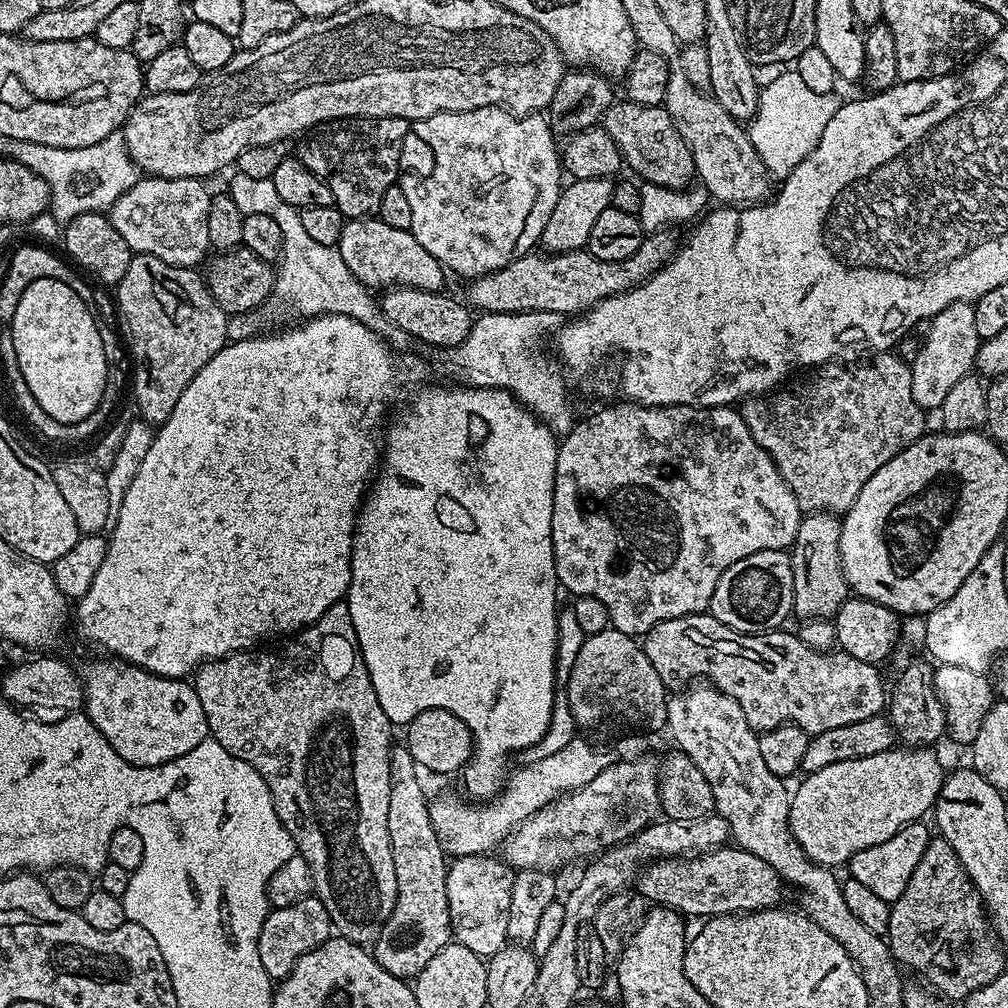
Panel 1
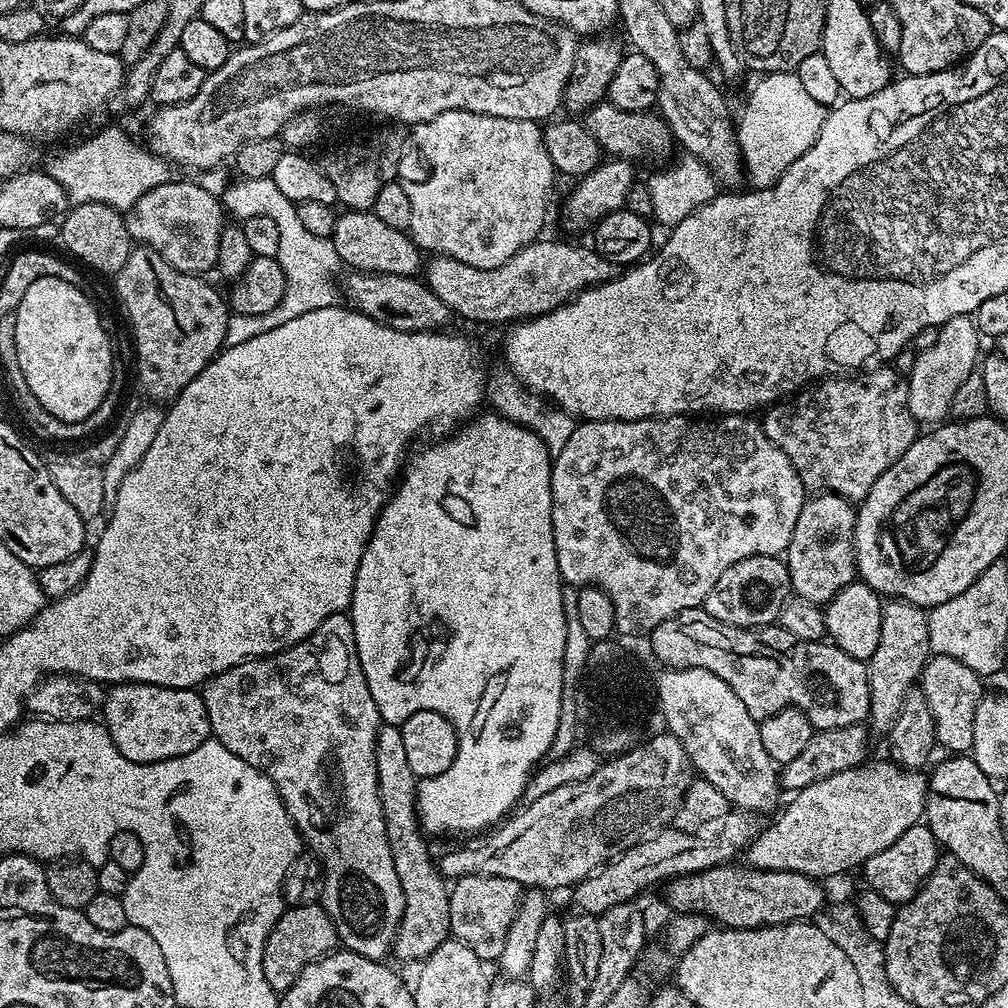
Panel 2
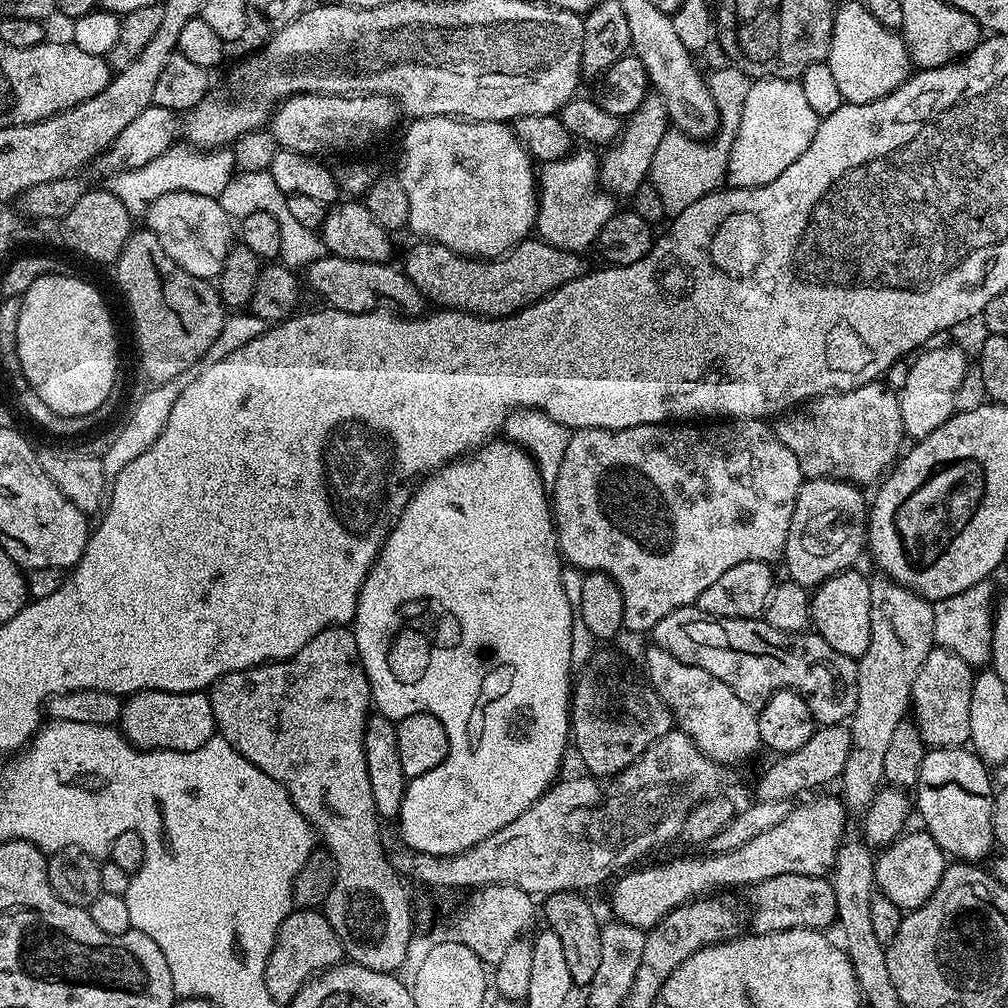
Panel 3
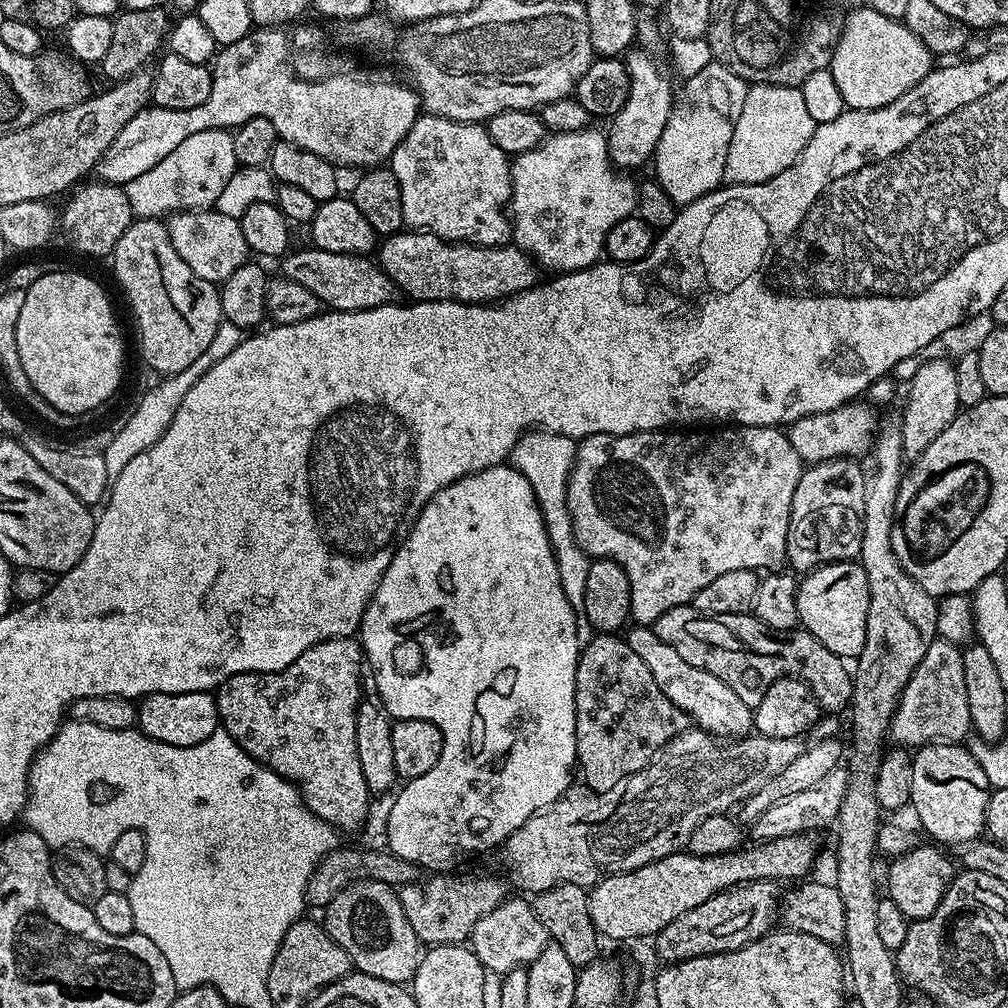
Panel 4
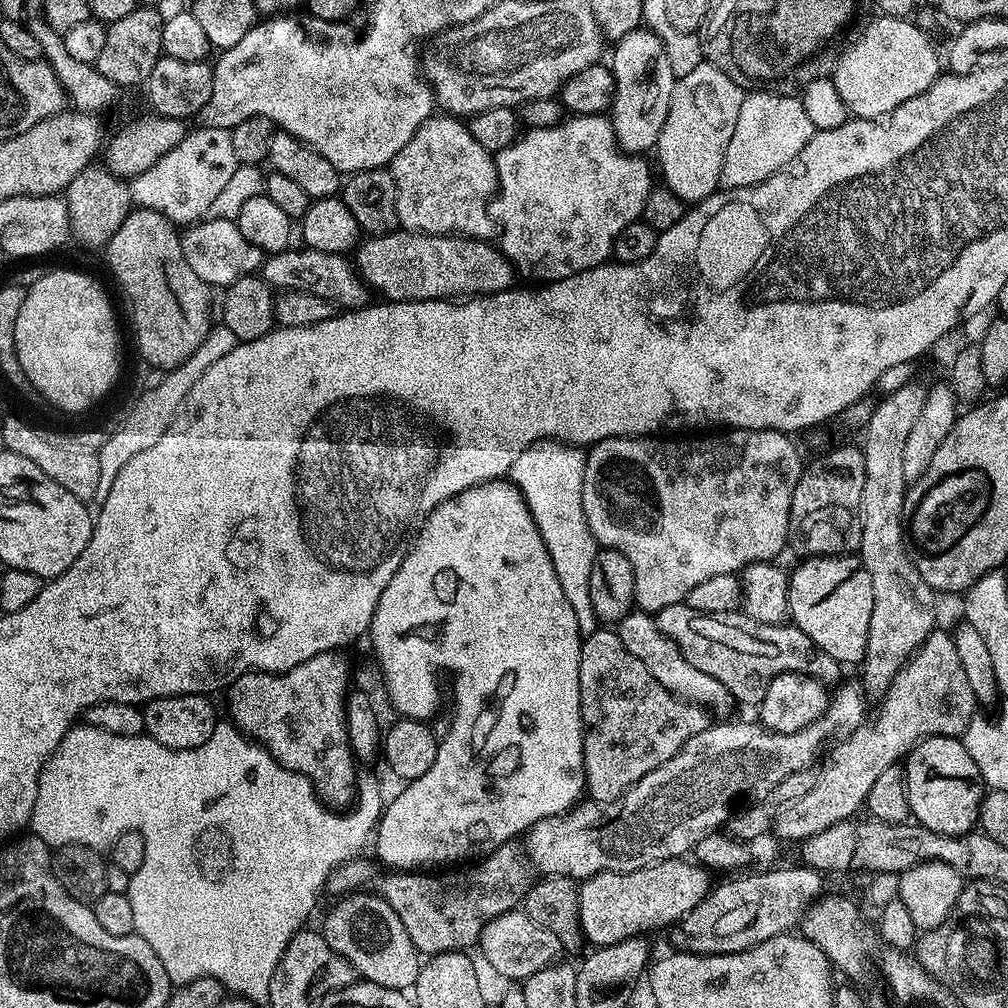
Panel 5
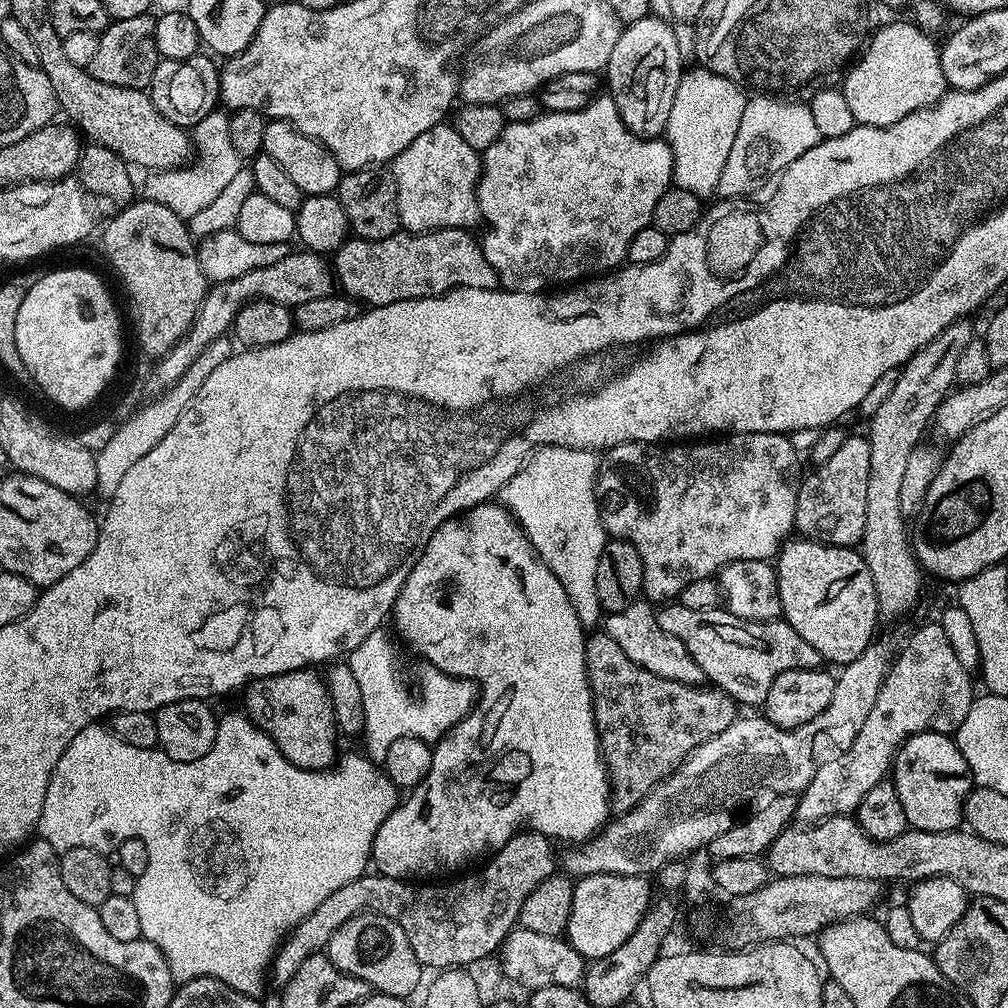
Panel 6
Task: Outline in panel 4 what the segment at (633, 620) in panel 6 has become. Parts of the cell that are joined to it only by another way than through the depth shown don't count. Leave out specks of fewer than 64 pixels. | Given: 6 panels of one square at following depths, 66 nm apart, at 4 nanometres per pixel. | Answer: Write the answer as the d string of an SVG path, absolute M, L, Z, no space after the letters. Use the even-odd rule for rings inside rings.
M629 627L626 639L630 650L634 650L634 654L646 662L650 674L654 674L654 682L658 682L662 694L666 694L674 706L682 709L695 727L717 738L739 738L753 731L753 709L749 704L742 702L742 698L738 698L738 694L734 694L734 690L730 690L722 678L714 678L714 674L698 666L690 666L690 662L680 657L674 646L669 646L667 642L662 642L662 638L658 638L655 627Z

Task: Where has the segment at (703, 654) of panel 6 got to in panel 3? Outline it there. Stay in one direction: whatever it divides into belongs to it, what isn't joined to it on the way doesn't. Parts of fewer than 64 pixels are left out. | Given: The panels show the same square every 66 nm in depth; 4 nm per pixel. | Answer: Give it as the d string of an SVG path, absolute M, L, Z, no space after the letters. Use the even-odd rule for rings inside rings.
M689 606L666 614L662 622L652 627L650 639L655 647L674 654L674 658L690 666L698 666L706 670L706 674L714 674L714 678L726 682L726 686L730 686L730 690L734 690L734 694L738 694L742 702L753 706L765 704L775 692L791 688L803 696L804 701L810 706L817 725L820 726L851 721L858 706L857 661L846 654L838 654L838 650L834 650L830 642L826 642L812 630L803 632L774 630L774 626L770 626L763 618L718 620L715 616L705 616L701 608Z

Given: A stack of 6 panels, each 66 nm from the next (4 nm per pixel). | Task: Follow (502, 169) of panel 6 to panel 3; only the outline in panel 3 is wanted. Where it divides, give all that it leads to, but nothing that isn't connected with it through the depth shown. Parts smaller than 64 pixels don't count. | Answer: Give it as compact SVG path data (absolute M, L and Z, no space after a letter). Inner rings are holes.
M588 146L581 147L581 149L581 152L569 151L568 155L563 156L561 160L547 161L539 169L536 224L534 227L535 235L550 246L577 254L587 253L587 248L591 244L593 247L599 241L602 226L606 226L606 222L610 222L610 218L618 210L617 201L600 186L597 153L592 153L595 151Z

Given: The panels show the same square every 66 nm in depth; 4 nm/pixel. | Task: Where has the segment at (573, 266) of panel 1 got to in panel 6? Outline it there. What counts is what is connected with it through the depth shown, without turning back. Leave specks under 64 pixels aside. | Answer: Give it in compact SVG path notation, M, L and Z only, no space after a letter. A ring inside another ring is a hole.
M439 228L437 232L405 232L403 230L395 232L390 238L382 238L381 240L361 240L359 238L349 238L345 240L344 245L334 253L334 280L338 285L339 291L343 295L357 301L365 302L372 306L386 306L394 302L402 302L403 300L417 300L418 298L426 298L427 296L440 296L443 292L449 292L455 288L494 288L497 287L496 271L494 266L490 266L490 262L486 262L484 257L484 249L479 243L472 241L471 231L463 228Z

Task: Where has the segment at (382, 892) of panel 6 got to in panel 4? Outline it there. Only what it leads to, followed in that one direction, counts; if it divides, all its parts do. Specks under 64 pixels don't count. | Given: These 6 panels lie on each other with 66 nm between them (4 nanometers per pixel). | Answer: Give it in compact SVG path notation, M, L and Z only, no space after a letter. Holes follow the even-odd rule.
M427 876L398 888L402 910L424 946L464 944L482 917L509 895L509 885L496 876Z

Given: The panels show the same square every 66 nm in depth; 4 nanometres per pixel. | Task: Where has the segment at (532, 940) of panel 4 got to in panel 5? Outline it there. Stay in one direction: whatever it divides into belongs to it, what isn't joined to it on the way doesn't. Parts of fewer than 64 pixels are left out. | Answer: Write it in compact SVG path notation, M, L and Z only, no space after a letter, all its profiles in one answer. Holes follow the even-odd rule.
M523 910L507 912L490 921L479 938L478 948L484 951L489 966L498 975L512 980L508 982L526 981L543 968L557 963L562 956L560 939L550 934L546 926L538 926L538 922L534 922L534 918L530 918Z

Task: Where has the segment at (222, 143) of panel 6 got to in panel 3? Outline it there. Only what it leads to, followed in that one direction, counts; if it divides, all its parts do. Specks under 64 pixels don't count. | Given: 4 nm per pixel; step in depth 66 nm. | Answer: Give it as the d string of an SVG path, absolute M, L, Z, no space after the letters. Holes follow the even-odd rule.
M176 144L144 166L111 175L108 190L115 194L129 213L140 216L155 199L164 194L186 192L218 198L235 173L236 163L231 149L197 149L186 144Z

